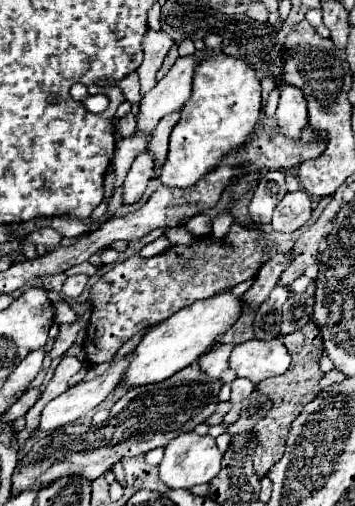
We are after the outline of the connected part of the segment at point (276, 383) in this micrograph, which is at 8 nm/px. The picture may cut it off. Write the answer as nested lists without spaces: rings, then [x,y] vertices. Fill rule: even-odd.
[[[313,321],[307,323],[305,327],[301,327],[301,329],[293,331],[293,333],[289,333],[289,335],[285,335],[283,343],[285,343],[285,347],[291,353],[291,365],[289,365],[287,373],[279,375],[279,377],[269,377],[269,379],[265,379],[265,381],[261,381],[257,385],[257,391],[265,393],[273,401],[271,411],[253,427],[255,435],[257,435],[257,441],[259,441],[257,449],[255,449],[253,465],[255,465],[255,473],[259,477],[265,477],[267,471],[271,469],[271,465],[277,463],[283,457],[285,435],[289,433],[291,421],[301,413],[303,405],[307,401],[311,401],[321,391],[319,379],[323,377],[323,371],[319,369],[319,357],[323,353],[323,343],[321,343],[321,335],[319,335],[317,325]]]

